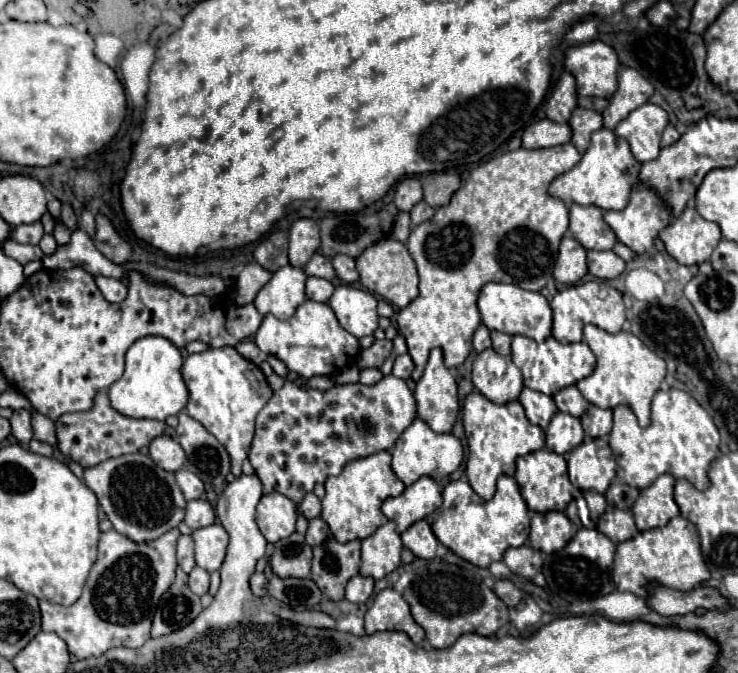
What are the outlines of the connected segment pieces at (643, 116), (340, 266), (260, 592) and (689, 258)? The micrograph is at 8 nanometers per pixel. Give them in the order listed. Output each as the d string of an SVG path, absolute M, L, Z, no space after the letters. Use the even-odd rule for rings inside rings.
M642 104L628 118L624 118L614 134L628 140L634 158L644 164L660 154L660 138L668 124L668 112L656 104Z
M338 254L336 258L332 258L332 264L334 264L334 270L336 270L336 276L342 282L352 284L352 282L358 280L358 270L356 270L356 260L354 258Z
M254 572L254 576L252 576L252 580L250 580L250 586L252 586L252 592L256 594L256 596L266 596L268 594L268 578L266 578L266 574L264 572Z
M686 208L660 232L660 240L678 264L692 266L710 260L710 254L722 240L722 234L716 222L704 220L696 208Z

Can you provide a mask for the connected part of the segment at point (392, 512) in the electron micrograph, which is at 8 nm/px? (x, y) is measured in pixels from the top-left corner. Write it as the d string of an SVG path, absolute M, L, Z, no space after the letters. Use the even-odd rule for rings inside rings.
M422 476L414 484L410 484L400 496L388 498L382 504L382 512L388 520L396 522L398 526L396 530L402 534L408 526L426 518L440 506L442 506L440 484L430 476Z

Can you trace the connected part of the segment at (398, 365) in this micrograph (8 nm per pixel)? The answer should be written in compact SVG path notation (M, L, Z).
M402 354L402 356L396 358L392 374L398 376L398 378L402 378L402 380L408 380L410 374L412 374L412 370L414 370L414 362L412 362L410 354Z

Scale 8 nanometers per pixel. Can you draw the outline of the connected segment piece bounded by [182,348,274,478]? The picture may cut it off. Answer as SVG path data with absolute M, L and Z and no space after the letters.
M214 348L200 354L190 354L184 360L182 374L190 390L186 412L196 418L220 444L224 444L232 458L232 474L238 478L252 442L254 420L274 394L266 382L266 376L262 374L260 366L240 356L236 348Z

